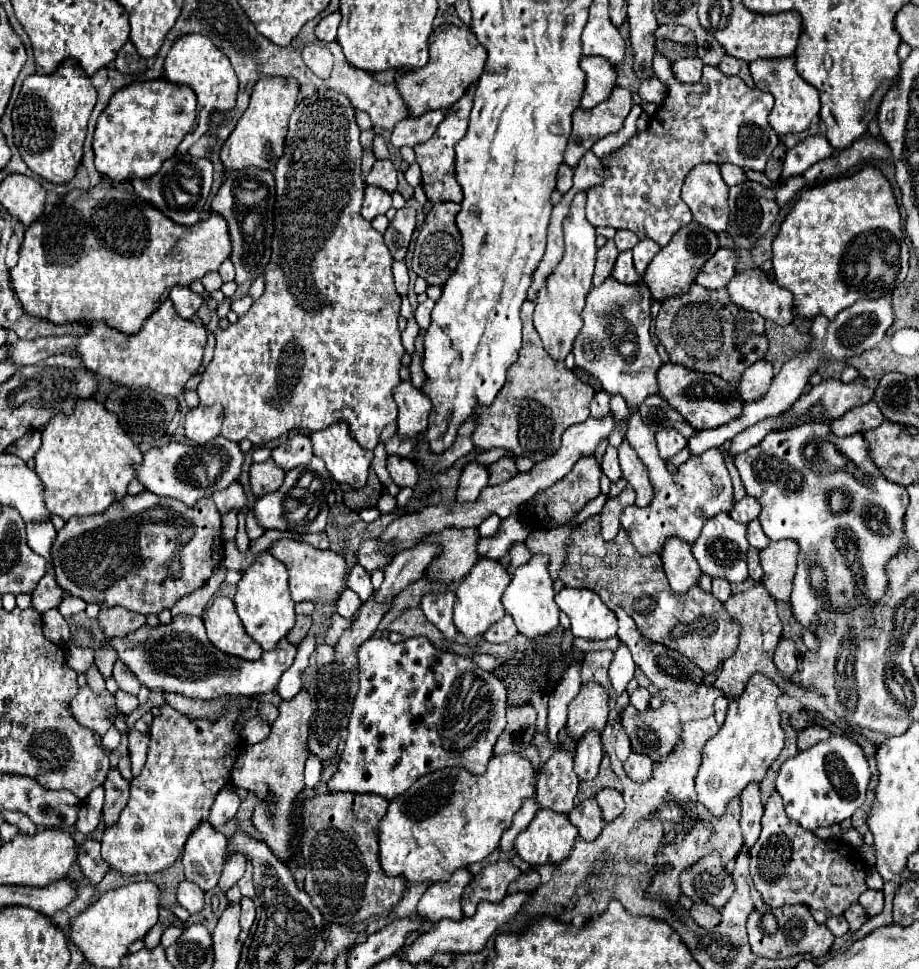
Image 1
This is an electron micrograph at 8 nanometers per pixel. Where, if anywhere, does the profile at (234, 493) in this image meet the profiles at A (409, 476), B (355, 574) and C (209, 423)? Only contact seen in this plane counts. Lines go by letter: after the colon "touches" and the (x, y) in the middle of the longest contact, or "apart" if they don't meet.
A: apart
B: apart
C: apart

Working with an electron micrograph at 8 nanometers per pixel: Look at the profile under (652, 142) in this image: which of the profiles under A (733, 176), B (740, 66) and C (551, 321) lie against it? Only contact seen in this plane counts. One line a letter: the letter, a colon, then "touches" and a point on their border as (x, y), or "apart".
A: touches (732, 163)
B: touches (736, 76)
C: touches (585, 212)

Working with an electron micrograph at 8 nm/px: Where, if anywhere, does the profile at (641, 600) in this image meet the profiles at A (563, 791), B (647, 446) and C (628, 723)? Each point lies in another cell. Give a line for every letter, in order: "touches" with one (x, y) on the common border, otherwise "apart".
A: apart
B: touches (634, 547)
C: apart

